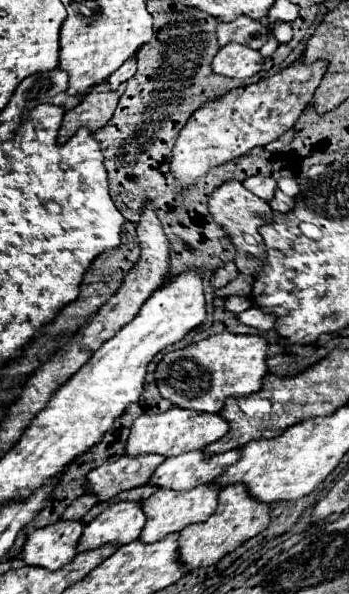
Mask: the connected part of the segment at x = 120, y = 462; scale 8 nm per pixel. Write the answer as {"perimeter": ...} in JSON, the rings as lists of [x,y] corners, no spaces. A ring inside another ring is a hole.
{"perimeter":[[[146,453],[144,457],[120,457],[116,461],[106,461],[88,473],[90,491],[98,495],[98,501],[108,501],[124,489],[132,489],[150,481],[156,467],[164,457]]]}

